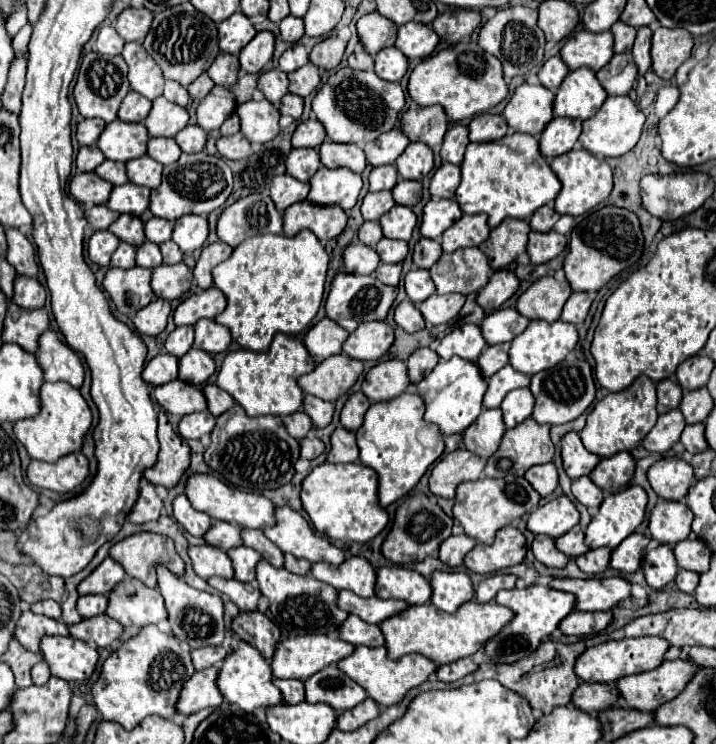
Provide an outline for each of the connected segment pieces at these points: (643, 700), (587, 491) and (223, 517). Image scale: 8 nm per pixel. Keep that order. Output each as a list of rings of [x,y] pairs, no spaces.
[[[664,661],[654,671],[622,677],[618,681],[618,691],[626,707],[652,713],[654,709],[658,709],[658,705],[664,705],[666,701],[678,697],[694,671],[698,671],[698,665],[694,661]]]
[[[588,477],[576,479],[576,481],[572,483],[572,493],[574,493],[574,497],[576,497],[582,505],[586,505],[588,509],[590,509],[590,507],[600,507],[600,503],[602,503],[602,499],[604,499],[602,491],[600,491]]]
[[[212,475],[190,477],[188,485],[186,485],[186,497],[190,499],[190,503],[196,511],[204,511],[216,521],[228,521],[228,523],[234,523],[234,525],[240,525],[246,529],[264,529],[264,527],[276,525],[276,517],[274,517],[276,507],[272,505],[270,499],[266,499],[264,495],[230,489],[228,485],[224,485],[220,479],[212,477]]]

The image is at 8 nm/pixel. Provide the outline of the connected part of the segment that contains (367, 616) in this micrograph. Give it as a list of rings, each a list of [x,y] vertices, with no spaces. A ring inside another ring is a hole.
[[[338,591],[338,607],[352,613],[352,615],[358,615],[366,623],[376,623],[376,625],[380,625],[382,621],[408,609],[406,601],[378,599],[378,597],[364,599],[352,591]]]

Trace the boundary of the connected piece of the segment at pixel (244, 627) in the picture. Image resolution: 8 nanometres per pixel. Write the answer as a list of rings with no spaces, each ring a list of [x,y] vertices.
[[[252,611],[252,613],[240,613],[234,621],[232,621],[232,631],[246,643],[254,645],[262,657],[270,663],[274,649],[280,641],[280,631],[278,627],[260,611]]]

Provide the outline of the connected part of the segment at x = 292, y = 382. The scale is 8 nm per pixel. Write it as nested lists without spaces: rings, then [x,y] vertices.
[[[276,333],[272,345],[264,353],[256,351],[230,351],[218,371],[216,383],[232,395],[232,399],[244,407],[248,417],[258,415],[290,415],[296,413],[302,407],[304,393],[298,387],[296,379],[308,371],[312,371],[314,365],[310,361],[310,355],[302,341],[295,336]]]

